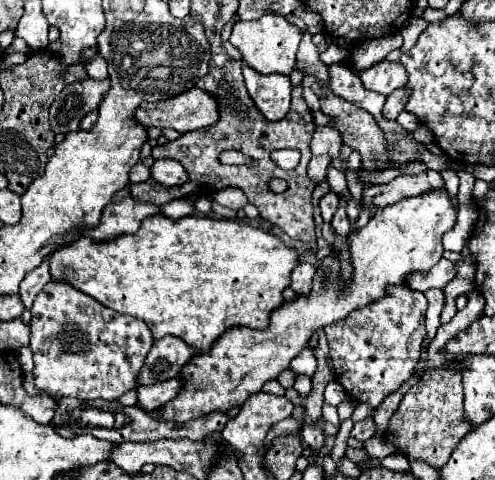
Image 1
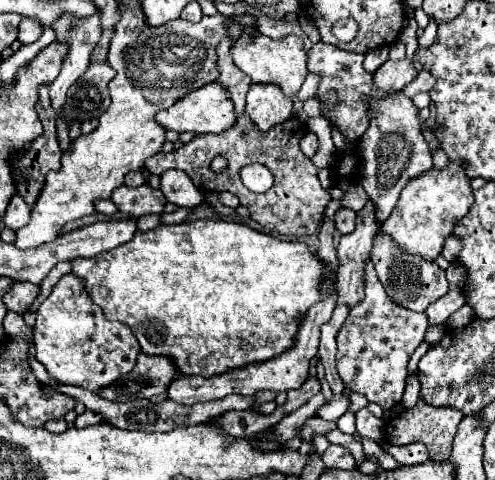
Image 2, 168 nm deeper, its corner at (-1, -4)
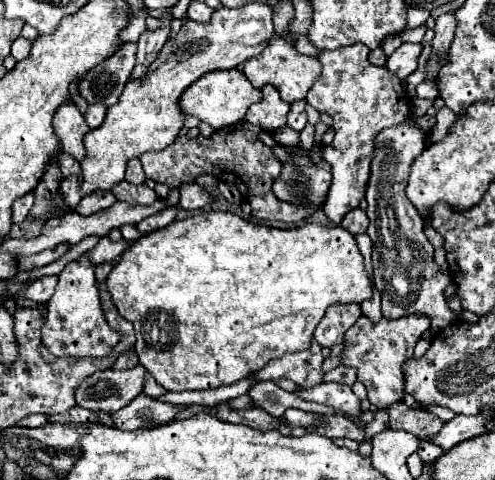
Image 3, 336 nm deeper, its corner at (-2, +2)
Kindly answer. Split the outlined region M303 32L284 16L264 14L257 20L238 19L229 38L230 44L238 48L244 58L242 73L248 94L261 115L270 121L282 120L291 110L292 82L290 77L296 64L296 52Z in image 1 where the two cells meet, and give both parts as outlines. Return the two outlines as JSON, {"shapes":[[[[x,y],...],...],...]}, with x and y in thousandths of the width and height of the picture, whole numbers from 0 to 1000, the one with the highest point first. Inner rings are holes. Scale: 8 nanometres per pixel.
{"shapes":[[[[533,29],[519,42],[493,44],[481,40],[463,79],[465,92],[481,100],[503,142],[513,142],[525,154],[566,152],[586,156],[598,133],[598,108],[610,83],[612,67],[588,50],[574,33]]],[[[489,135],[493,173],[511,217],[545,252],[570,250],[588,229],[590,171],[576,154],[525,154]]]]}

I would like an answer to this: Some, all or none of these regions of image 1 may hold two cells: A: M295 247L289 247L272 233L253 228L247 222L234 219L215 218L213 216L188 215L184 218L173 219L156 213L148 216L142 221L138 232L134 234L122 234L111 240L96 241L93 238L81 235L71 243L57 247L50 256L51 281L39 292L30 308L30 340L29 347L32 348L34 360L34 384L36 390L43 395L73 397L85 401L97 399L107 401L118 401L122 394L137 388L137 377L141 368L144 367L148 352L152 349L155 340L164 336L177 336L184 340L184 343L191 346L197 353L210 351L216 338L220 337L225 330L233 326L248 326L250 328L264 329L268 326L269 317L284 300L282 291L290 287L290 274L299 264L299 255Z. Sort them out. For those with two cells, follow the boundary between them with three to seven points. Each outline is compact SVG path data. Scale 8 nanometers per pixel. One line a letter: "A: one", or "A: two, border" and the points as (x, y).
A: two, border (51, 281), (68, 283), (105, 306), (136, 317), (149, 328), (154, 340)

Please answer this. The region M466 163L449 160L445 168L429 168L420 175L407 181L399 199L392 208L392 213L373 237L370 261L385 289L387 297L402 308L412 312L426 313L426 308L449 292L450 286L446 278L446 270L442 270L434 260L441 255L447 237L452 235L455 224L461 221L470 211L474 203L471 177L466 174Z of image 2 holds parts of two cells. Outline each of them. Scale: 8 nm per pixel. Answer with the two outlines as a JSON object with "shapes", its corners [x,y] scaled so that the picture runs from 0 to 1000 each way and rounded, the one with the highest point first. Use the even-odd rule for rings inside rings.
{"shapes":[[[[907,333],[899,350],[867,350],[822,377],[798,433],[766,475],[772,488],[786,490],[812,523],[828,531],[881,542],[895,523],[899,500],[913,490],[919,467],[947,444],[958,423],[954,373],[939,350],[941,340]]],[[[768,479],[754,494],[747,544],[778,602],[782,619],[812,642],[832,650],[861,652],[861,642],[907,608],[909,596],[901,579],[901,563],[893,563],[879,544],[853,540],[846,531],[828,531]]]]}

